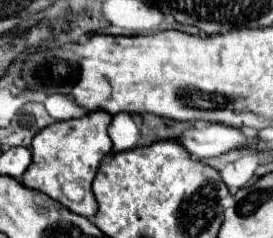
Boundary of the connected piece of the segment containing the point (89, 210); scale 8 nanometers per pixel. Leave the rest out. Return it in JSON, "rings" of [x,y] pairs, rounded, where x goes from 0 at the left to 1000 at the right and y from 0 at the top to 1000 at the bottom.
{"rings":[[[388,462],[330,471],[300,496],[198,513],[147,546],[117,588],[117,689],[88,723],[81,773],[117,798],[147,798],[227,849],[227,866],[271,882],[293,908],[337,916],[352,899],[352,840],[337,815],[337,756],[381,655],[410,639],[410,588],[396,571],[403,479]]]}

